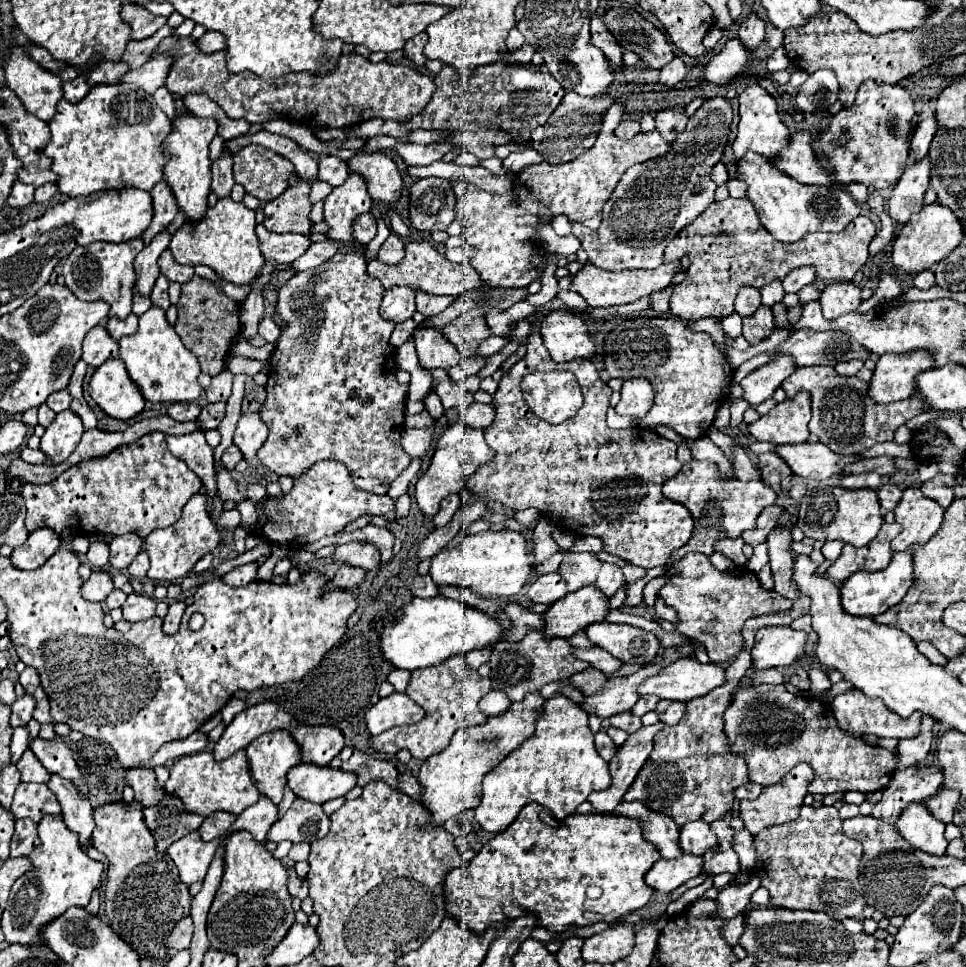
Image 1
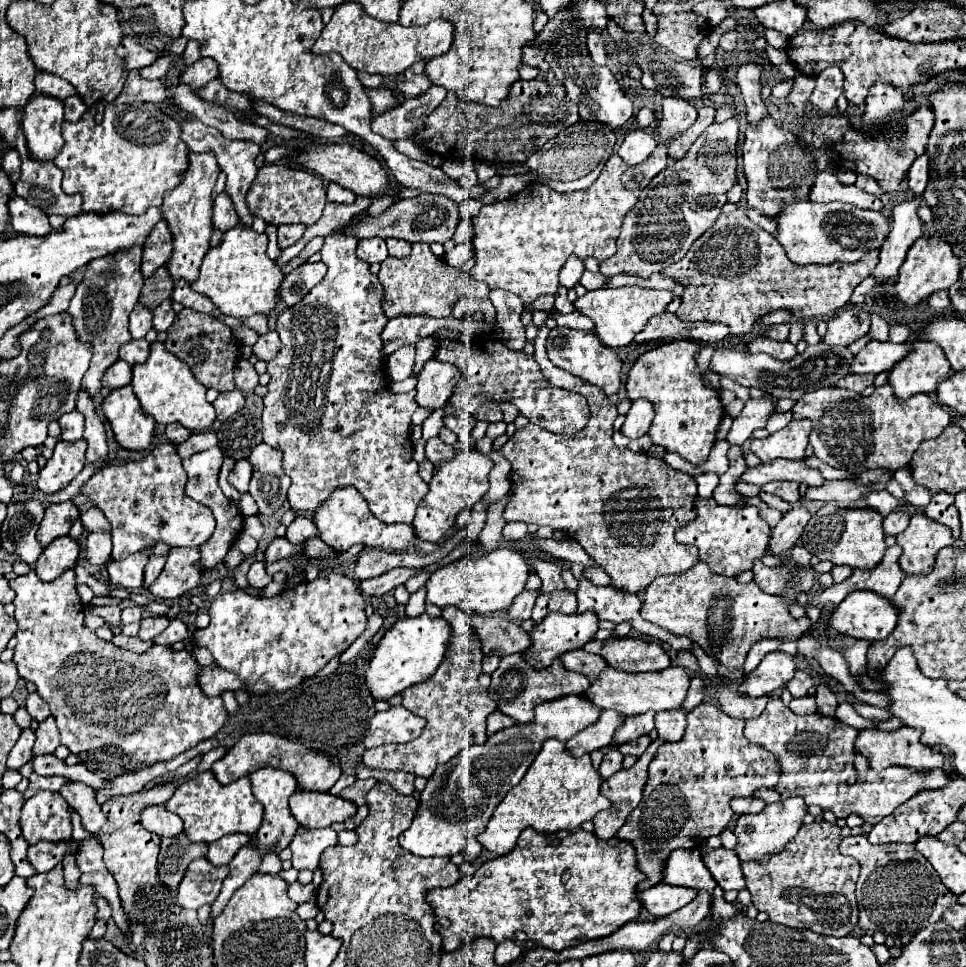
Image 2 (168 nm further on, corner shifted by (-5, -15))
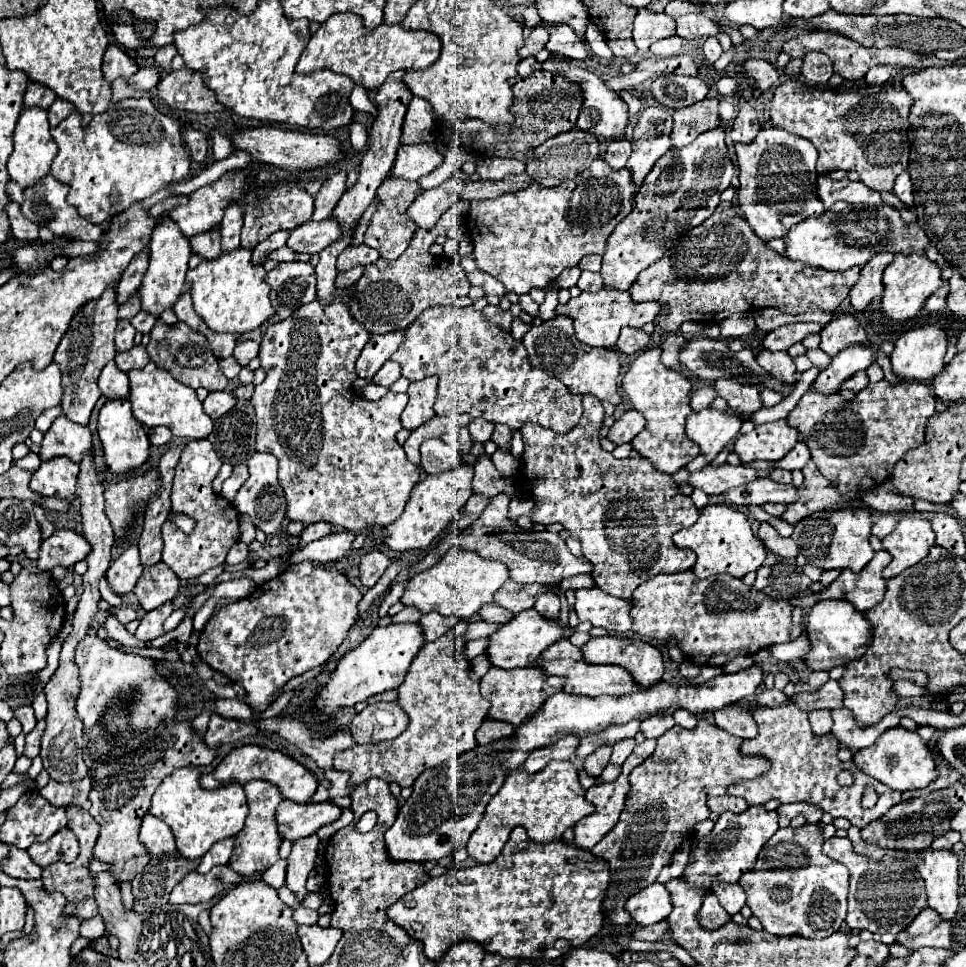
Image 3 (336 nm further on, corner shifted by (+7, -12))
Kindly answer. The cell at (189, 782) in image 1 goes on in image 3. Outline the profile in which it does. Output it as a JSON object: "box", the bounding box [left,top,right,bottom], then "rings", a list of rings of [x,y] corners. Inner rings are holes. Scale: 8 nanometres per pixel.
{"box":[151,767,249,859],"rings":[[[193,767],[175,769],[169,777],[165,777],[151,799],[151,813],[171,827],[177,851],[187,859],[201,859],[213,843],[235,837],[243,829],[249,811],[241,785],[225,785],[221,789],[207,791],[201,789],[199,777],[201,773]]]}

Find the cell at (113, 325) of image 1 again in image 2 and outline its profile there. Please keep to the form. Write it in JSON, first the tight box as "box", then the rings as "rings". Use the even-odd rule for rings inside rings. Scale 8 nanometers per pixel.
{"box":[119,338,149,366],"rings":[[[145,338],[141,340],[131,340],[129,344],[123,344],[119,348],[119,358],[129,362],[131,366],[137,362],[145,362],[149,356],[149,342]]]}

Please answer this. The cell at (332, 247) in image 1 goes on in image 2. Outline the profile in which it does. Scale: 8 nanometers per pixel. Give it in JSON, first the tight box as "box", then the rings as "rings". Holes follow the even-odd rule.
{"box":[281,262,325,306],"rings":[[[305,262],[297,266],[291,274],[285,276],[281,284],[281,298],[287,306],[297,304],[315,284],[319,284],[325,276],[325,264],[323,262]]]}

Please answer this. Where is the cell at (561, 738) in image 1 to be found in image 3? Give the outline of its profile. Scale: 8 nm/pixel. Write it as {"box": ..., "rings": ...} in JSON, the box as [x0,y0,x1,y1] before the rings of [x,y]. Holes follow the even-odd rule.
{"box":[467,761,593,863],"rings":[[[553,761],[541,773],[521,773],[519,769],[509,773],[499,793],[489,801],[485,815],[479,827],[473,831],[473,837],[467,843],[467,853],[477,863],[491,863],[507,843],[509,833],[515,827],[523,827],[535,843],[551,843],[559,841],[565,829],[573,827],[577,821],[593,813],[585,801],[585,791],[579,785],[577,769],[569,761]]]}

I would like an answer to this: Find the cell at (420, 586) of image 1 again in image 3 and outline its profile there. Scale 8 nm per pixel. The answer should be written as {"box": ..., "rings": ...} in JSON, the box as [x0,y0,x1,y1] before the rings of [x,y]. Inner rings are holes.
{"box":[333,621,489,787],"rings":[[[457,621],[443,637],[427,643],[413,659],[405,681],[399,685],[399,707],[409,715],[407,729],[391,741],[355,745],[337,751],[333,769],[351,775],[349,785],[357,787],[371,777],[379,777],[399,787],[411,787],[421,771],[455,759],[477,747],[475,733],[487,717],[489,703],[479,693],[479,683],[469,677],[469,663],[461,659],[465,621]]]}

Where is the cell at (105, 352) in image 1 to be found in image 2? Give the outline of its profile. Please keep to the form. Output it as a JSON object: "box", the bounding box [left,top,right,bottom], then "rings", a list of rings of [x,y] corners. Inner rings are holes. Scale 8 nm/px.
{"box":[101,360,131,390],"rings":[[[117,360],[111,368],[105,370],[101,378],[101,386],[107,390],[113,390],[129,384],[129,380],[131,380],[131,366],[125,360]]]}

